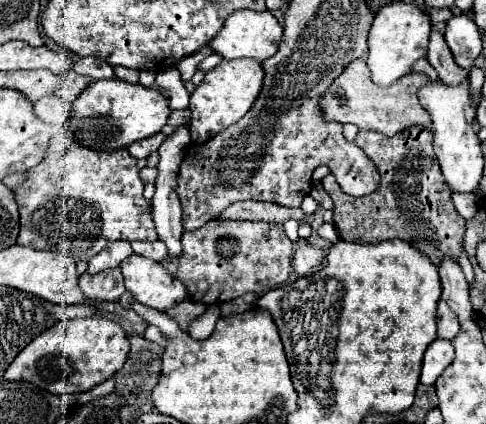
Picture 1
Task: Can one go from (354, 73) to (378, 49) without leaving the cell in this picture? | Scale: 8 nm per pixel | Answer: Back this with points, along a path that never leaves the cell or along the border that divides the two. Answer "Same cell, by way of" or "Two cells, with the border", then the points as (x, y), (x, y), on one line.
Two cells, with the border (366, 60), (370, 77), (376, 85), (390, 86), (411, 72)

